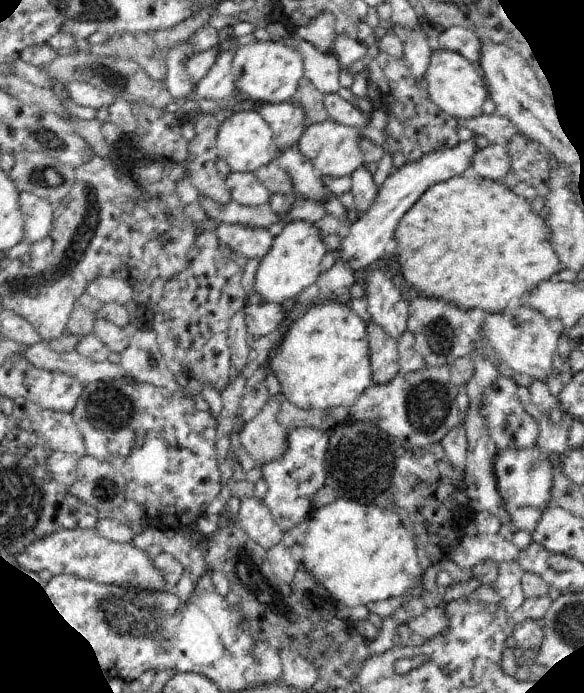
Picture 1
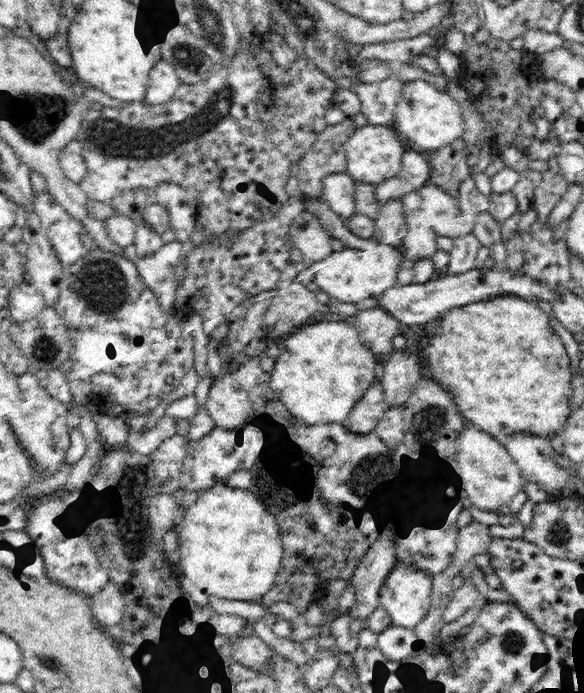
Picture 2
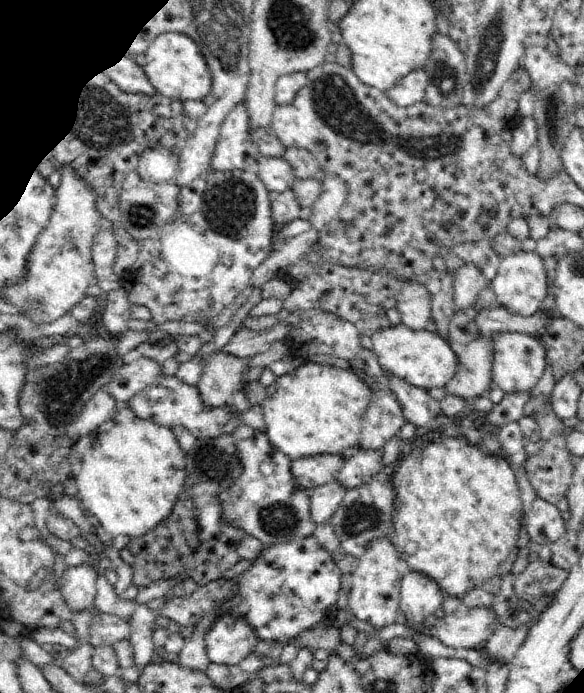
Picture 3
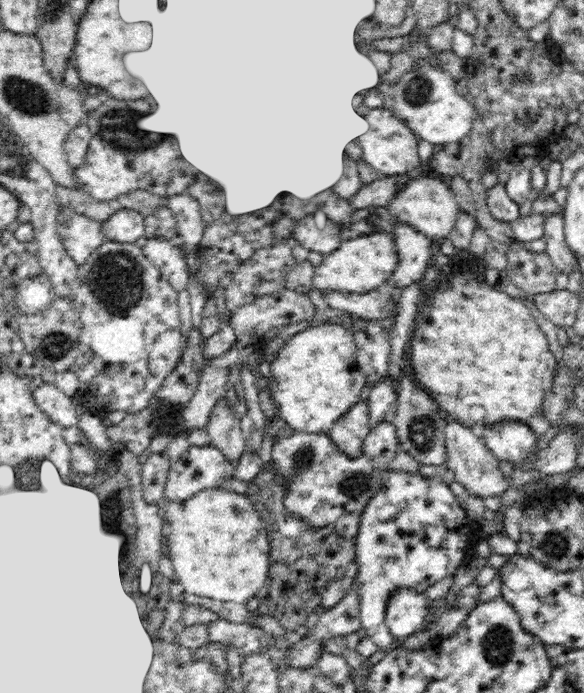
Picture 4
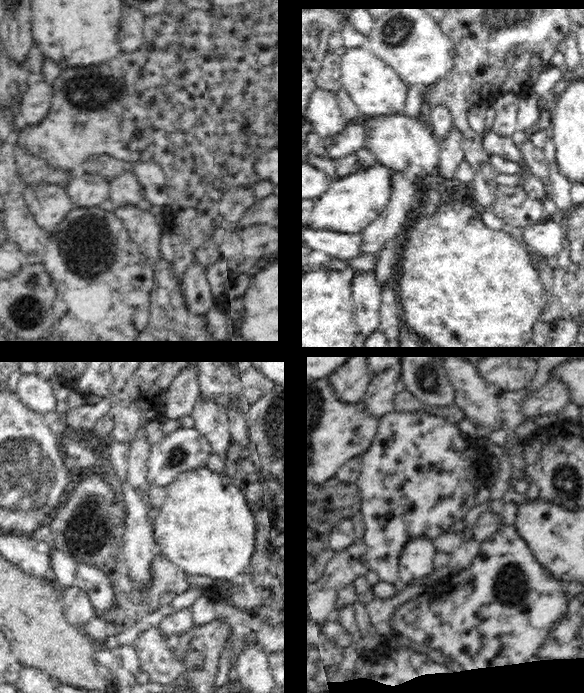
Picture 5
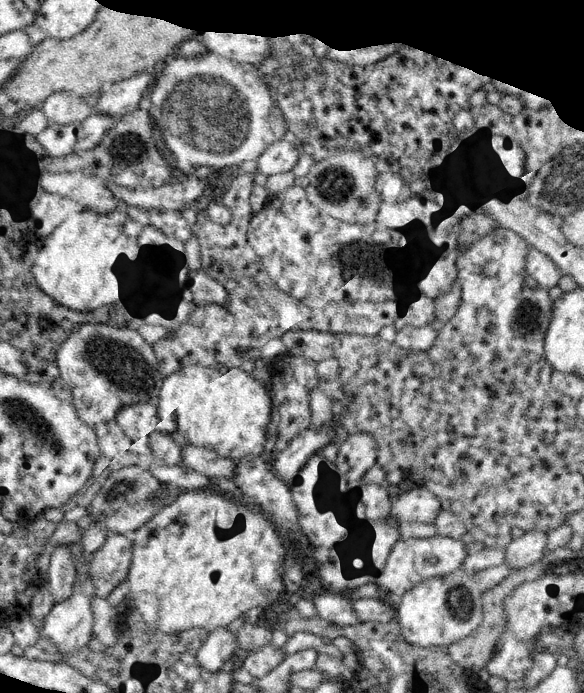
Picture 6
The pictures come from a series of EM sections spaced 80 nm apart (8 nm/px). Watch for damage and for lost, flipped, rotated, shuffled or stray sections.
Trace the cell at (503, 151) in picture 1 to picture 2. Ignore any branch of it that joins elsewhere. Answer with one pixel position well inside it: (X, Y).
(575, 315)

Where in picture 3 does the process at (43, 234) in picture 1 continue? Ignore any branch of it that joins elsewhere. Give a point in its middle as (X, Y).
(410, 89)

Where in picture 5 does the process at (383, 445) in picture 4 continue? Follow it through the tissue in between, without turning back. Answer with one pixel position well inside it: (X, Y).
(385, 386)

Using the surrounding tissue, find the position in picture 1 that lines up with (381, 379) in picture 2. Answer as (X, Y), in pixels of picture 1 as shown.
(376, 327)

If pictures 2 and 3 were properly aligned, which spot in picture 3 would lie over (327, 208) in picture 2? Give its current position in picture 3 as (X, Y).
(447, 295)

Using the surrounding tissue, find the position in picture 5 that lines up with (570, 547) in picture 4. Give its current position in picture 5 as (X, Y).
(576, 482)

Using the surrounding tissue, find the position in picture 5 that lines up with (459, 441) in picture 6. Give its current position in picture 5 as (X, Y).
(223, 79)

